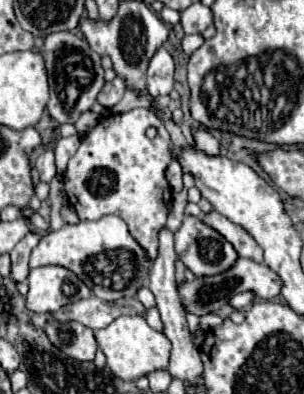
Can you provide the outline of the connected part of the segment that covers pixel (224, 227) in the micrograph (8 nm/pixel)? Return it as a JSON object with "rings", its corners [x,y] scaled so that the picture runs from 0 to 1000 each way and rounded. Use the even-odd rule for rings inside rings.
{"rings":[[[707,533],[674,543],[668,563],[681,574],[694,574],[701,584],[714,584],[734,604],[747,604],[766,619],[766,629],[786,640],[786,650],[826,655],[839,665],[865,665],[859,624],[832,609],[832,599],[806,579],[786,579],[780,569],[766,569],[753,553],[740,553],[734,543],[720,543]]]}

